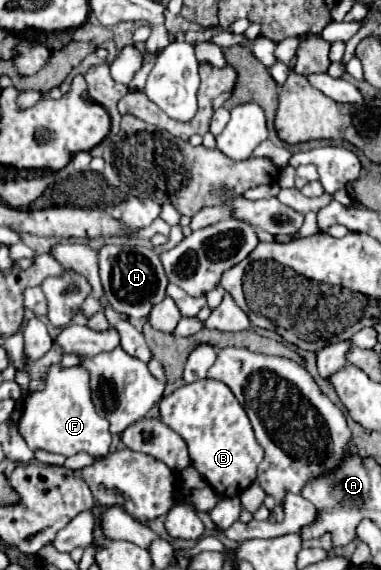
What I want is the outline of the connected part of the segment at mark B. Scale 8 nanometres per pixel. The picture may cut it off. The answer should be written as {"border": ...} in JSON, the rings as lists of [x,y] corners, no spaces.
{"border":[[[200,380],[178,388],[174,394],[162,398],[160,418],[184,438],[192,466],[220,498],[232,498],[256,480],[256,470],[264,452],[254,438],[244,408],[226,384],[218,380]]]}

